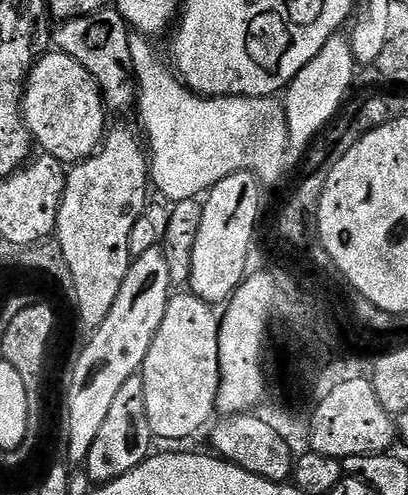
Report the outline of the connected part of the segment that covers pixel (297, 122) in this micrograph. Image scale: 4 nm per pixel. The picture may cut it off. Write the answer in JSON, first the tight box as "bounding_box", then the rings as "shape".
{"bounding_box":[285,32,357,145],"shape":[[[341,32],[335,33],[321,46],[321,50],[300,72],[291,79],[285,89],[287,134],[292,145],[307,144],[335,115],[355,80],[357,65],[351,41]]]}

